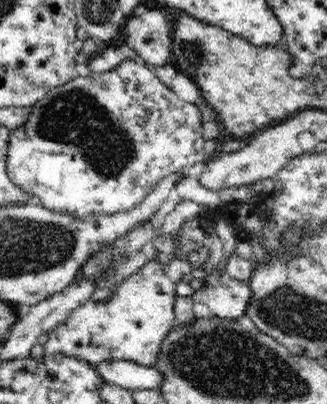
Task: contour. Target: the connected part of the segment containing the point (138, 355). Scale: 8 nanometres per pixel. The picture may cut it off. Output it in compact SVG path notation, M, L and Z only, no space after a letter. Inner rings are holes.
M158 262L145 264L114 287L107 299L89 298L74 307L69 315L49 331L45 354L65 352L90 362L132 361L155 368L165 341L175 330L175 303L179 299L177 282L169 279Z

